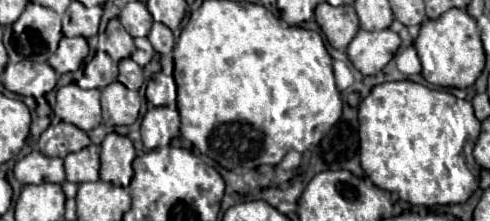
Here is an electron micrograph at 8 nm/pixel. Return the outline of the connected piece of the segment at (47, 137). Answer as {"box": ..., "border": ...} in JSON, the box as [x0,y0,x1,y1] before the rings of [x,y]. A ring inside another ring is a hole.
{"box":[38,121,88,157],"border":[[[60,121],[58,125],[50,125],[38,139],[38,149],[48,157],[66,157],[68,153],[80,151],[88,145],[88,135],[82,129],[64,121]]]}

